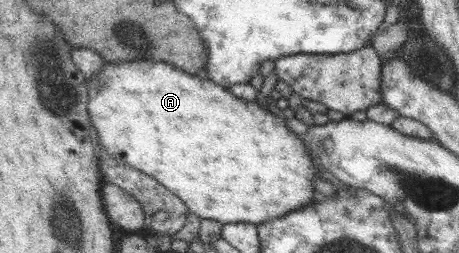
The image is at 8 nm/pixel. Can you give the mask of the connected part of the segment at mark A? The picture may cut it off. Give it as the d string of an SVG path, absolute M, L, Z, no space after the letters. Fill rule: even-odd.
M125 61L125 63L105 63L99 73L93 74L86 80L88 102L86 110L90 117L90 123L95 128L98 144L102 153L109 154L115 159L124 161L129 167L141 171L148 177L155 179L164 189L171 191L179 200L183 201L187 212L200 219L211 219L221 223L250 223L256 226L263 221L269 221L273 217L283 217L285 213L291 213L293 209L303 209L315 200L319 199L313 191L313 182L319 178L319 174L313 170L310 155L303 145L301 135L291 131L285 124L283 116L275 116L268 110L261 108L256 101L243 101L235 99L229 90L217 85L210 79L199 79L193 75L187 75L167 63L159 61Z

